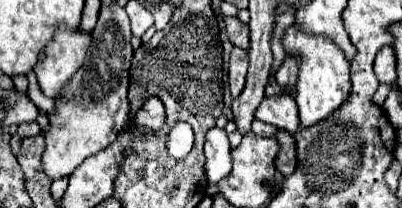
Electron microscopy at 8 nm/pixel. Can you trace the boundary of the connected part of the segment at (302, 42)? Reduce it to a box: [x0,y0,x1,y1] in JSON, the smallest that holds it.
[281,24,349,128]

